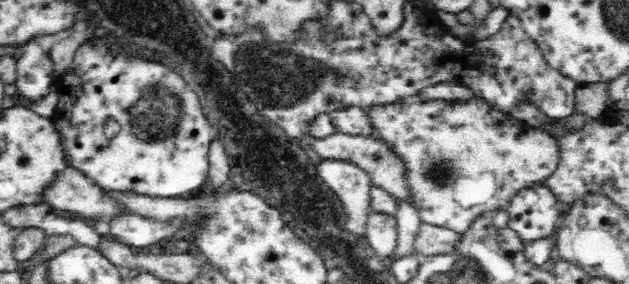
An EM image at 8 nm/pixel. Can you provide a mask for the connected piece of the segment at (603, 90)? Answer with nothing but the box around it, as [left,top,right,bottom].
[576,83,613,119]

